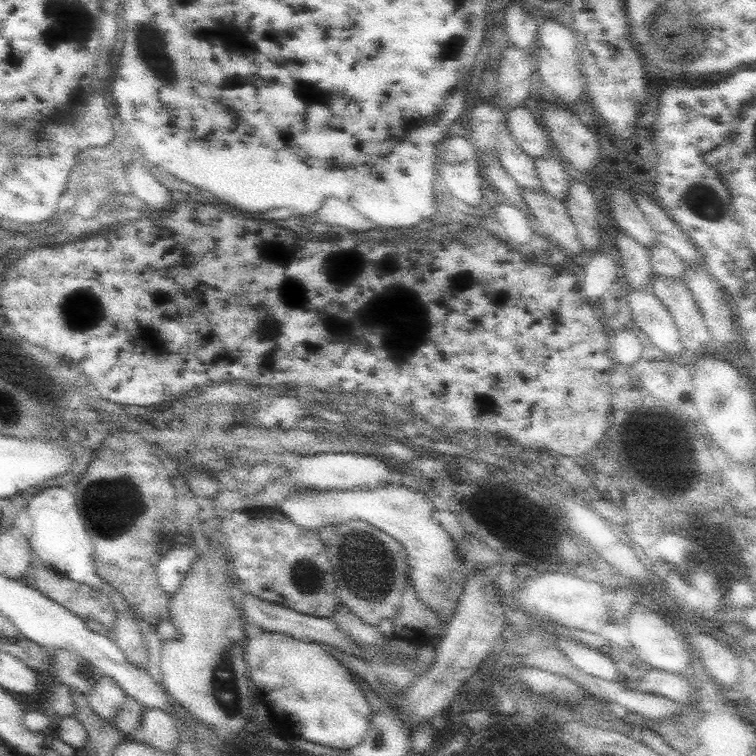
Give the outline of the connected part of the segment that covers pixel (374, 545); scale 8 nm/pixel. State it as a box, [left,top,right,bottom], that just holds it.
[317,520,407,626]

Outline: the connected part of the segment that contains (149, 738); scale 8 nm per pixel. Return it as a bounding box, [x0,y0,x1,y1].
[137,708,181,752]

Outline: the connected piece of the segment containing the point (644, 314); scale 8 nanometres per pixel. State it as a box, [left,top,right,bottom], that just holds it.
[627,286,683,356]

